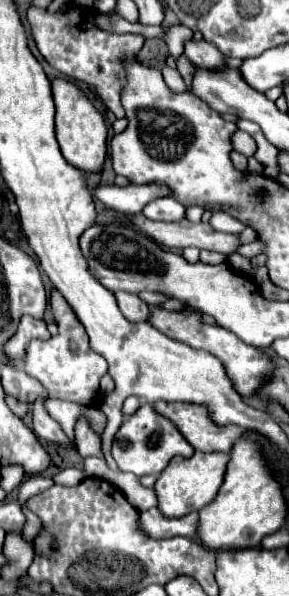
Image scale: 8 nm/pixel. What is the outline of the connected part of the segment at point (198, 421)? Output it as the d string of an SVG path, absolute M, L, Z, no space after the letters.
M157 401L153 407L179 429L193 449L203 453L229 453L233 441L243 433L243 429L237 429L235 425L213 425L209 417L205 417L205 409L201 409L201 405Z

